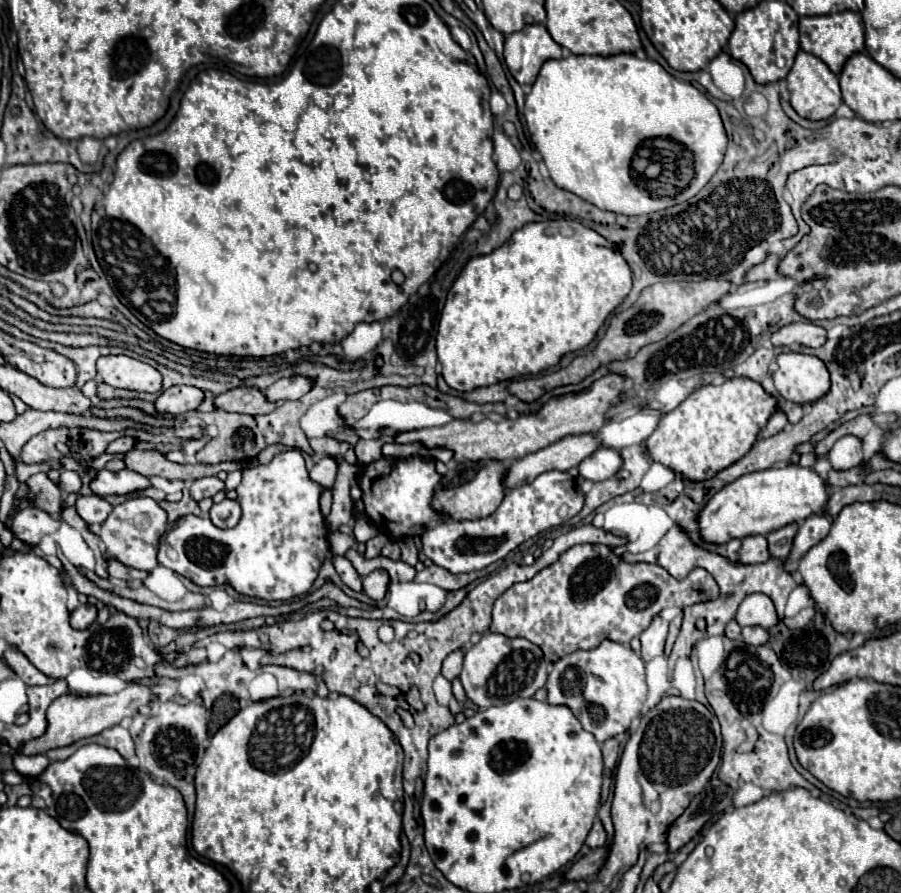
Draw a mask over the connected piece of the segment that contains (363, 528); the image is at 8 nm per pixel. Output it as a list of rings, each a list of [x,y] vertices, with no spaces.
[[[359,516],[354,525],[354,536],[357,542],[367,542],[371,536],[375,536],[377,530],[375,526],[365,518],[365,516]]]

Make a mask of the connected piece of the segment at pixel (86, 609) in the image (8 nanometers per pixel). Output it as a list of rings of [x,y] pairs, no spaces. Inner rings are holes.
[[[81,604],[77,610],[71,612],[71,626],[77,630],[87,628],[97,618],[97,608],[93,604]]]

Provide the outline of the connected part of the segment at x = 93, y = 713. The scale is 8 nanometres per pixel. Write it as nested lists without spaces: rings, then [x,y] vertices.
[[[131,682],[127,688],[123,688],[121,692],[115,694],[99,694],[99,696],[73,696],[73,694],[65,694],[61,698],[57,698],[49,710],[47,710],[47,732],[31,742],[25,742],[19,752],[25,756],[35,756],[35,754],[43,754],[49,748],[61,748],[61,746],[69,746],[81,738],[89,738],[95,736],[99,732],[103,732],[105,728],[111,728],[115,724],[119,724],[123,718],[135,714],[141,706],[147,706],[155,700],[155,694],[151,690],[151,686],[141,684],[141,682]]]

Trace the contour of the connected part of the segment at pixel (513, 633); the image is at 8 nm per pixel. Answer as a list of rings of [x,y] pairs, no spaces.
[[[577,544],[571,546],[567,552],[563,552],[553,564],[545,566],[539,574],[535,574],[535,578],[527,582],[517,582],[495,600],[491,632],[499,632],[507,638],[517,638],[517,636],[527,638],[529,642],[537,644],[543,650],[545,658],[551,662],[579,648],[591,650],[599,646],[599,642],[605,638],[627,644],[631,638],[639,636],[663,608],[691,606],[695,602],[705,602],[719,596],[719,588],[707,570],[695,568],[691,576],[693,580],[677,582],[659,564],[647,564],[647,562],[629,564],[621,556],[617,556],[613,548],[605,544]]]

